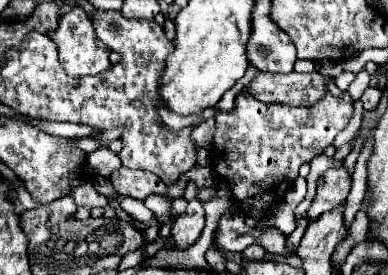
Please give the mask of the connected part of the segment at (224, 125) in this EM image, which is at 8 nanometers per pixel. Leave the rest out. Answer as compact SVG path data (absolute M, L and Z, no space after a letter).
M343 92L339 98L327 94L321 102L307 108L257 102L253 94L239 94L235 98L235 108L231 112L217 110L215 114L217 132L215 132L215 150L211 152L213 168L219 176L233 182L233 196L241 210L251 208L271 210L283 202L281 198L285 198L291 182L299 176L299 166L303 162L311 162L313 156L321 154L333 142L333 138L349 124L351 114L353 114L353 100L347 92Z

